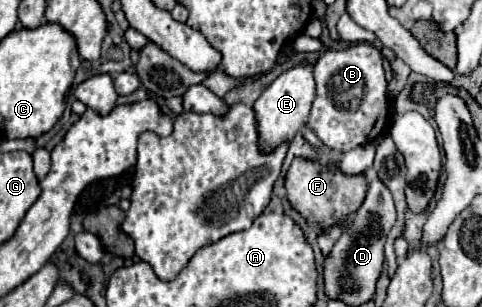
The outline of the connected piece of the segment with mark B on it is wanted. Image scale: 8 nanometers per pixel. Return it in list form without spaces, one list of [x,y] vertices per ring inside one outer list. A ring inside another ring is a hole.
[[[351,44],[345,50],[329,48],[315,64],[315,82],[317,94],[307,124],[327,148],[347,152],[385,132],[389,114],[387,80],[381,66],[381,54],[375,46]]]

